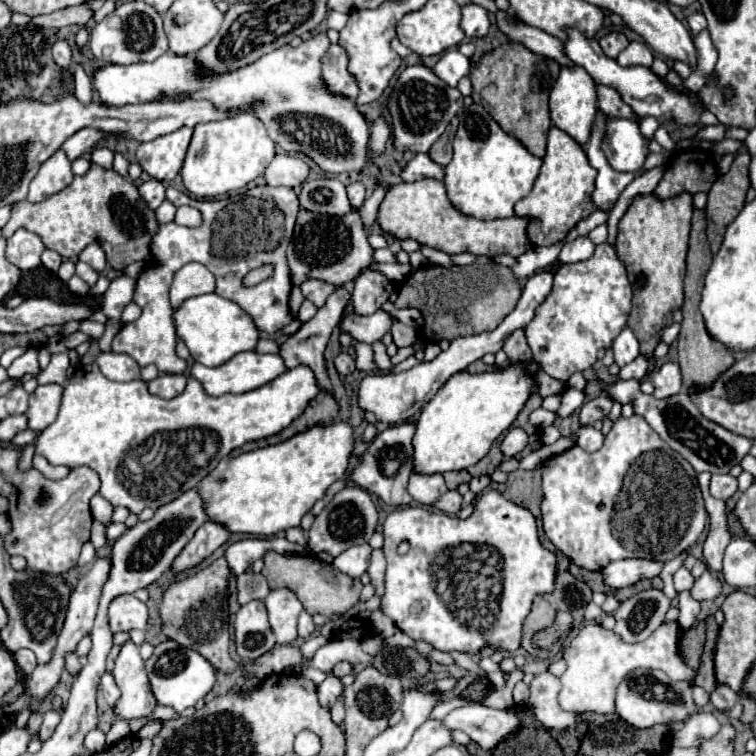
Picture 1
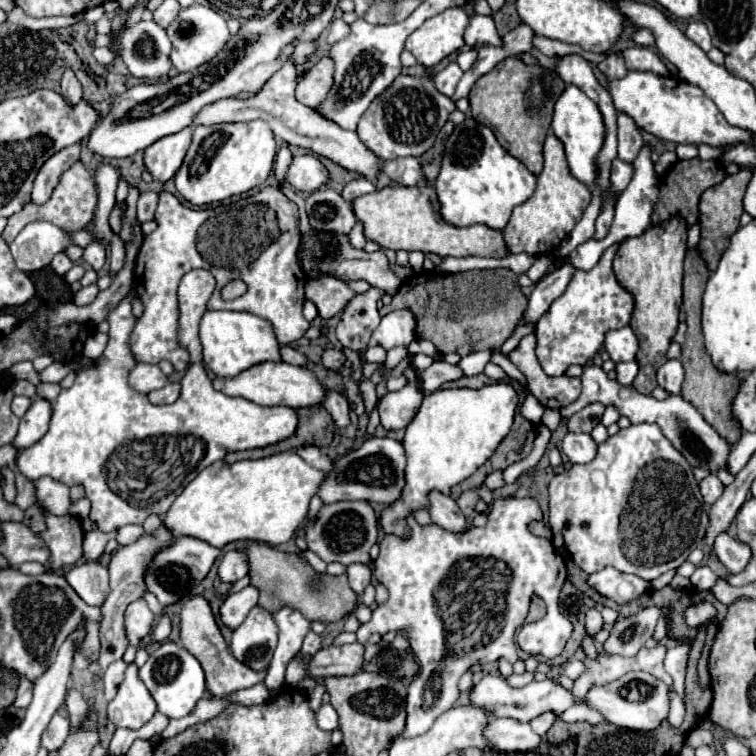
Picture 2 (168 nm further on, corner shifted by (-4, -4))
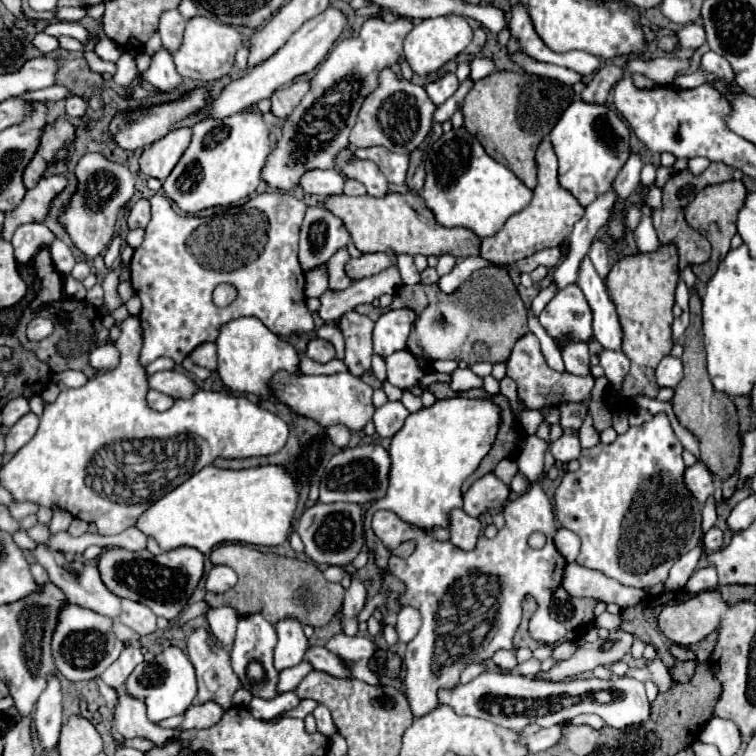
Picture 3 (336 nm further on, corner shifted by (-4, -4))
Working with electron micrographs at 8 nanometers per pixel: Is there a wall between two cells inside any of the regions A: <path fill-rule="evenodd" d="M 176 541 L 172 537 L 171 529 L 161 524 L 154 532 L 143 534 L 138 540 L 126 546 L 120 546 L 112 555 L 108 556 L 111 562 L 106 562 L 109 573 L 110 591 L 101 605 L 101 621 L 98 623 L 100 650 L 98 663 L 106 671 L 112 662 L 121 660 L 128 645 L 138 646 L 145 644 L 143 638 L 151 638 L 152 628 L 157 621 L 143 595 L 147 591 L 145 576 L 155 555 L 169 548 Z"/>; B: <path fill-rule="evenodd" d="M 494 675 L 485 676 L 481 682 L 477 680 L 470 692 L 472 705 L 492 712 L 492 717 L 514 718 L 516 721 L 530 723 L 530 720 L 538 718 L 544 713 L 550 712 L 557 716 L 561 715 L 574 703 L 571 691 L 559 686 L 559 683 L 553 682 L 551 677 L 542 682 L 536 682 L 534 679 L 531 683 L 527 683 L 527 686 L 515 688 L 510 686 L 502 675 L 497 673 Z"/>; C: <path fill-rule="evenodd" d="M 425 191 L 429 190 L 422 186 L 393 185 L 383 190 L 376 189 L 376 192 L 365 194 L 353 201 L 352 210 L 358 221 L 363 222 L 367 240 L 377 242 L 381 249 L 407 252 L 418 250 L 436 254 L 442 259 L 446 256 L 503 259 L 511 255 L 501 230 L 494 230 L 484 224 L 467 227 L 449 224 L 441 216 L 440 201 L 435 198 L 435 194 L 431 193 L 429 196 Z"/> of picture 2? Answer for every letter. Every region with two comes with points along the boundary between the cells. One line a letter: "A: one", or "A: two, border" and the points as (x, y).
A: two, border (142, 597), (135, 599), (123, 613), (124, 634), (129, 644)
B: one
C: one

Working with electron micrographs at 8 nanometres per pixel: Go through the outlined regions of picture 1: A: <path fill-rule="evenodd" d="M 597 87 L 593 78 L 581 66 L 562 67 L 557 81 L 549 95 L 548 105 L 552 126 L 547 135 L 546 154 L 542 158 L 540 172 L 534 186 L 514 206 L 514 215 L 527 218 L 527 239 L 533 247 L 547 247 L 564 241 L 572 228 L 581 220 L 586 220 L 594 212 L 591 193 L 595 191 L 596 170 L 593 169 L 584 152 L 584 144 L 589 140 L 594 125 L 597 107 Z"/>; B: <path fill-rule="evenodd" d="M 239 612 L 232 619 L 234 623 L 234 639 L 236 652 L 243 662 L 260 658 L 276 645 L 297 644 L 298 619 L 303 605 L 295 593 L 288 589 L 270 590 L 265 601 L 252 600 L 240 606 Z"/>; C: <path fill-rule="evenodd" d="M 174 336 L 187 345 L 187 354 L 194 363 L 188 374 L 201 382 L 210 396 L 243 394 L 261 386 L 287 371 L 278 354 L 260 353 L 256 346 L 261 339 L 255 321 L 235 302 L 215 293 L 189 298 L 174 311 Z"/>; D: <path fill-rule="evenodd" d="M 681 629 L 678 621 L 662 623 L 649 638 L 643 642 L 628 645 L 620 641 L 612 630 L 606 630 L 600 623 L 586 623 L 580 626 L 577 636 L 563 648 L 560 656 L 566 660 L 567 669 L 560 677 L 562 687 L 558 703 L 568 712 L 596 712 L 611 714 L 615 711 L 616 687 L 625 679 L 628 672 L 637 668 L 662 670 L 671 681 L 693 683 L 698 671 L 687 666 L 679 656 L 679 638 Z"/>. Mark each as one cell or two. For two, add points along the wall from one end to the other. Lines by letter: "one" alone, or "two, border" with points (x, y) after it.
A: two, border (552, 125), (554, 124), (566, 132), (583, 147)
B: two, border (264, 601), (263, 605), (266, 609), (267, 620), (276, 644)
C: two, border (255, 351), (241, 351), (216, 366), (205, 365), (198, 361), (194, 362)
D: one

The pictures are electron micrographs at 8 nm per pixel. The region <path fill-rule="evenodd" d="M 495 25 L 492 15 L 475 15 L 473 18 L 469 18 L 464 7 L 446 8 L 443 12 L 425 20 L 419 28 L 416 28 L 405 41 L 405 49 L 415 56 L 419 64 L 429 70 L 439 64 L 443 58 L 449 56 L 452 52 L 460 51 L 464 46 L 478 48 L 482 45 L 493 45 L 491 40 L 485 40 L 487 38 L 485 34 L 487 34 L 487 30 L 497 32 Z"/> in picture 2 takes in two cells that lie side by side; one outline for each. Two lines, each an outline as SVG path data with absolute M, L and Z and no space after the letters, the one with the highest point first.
M464 7L446 8L416 28L405 41L405 49L429 70L452 52L464 48L464 30L469 21Z
M475 15L470 18L468 26L464 30L464 41L466 47L476 47L482 45L493 45L491 40L485 40L487 36L487 30L495 30L495 22L493 21L492 15Z

